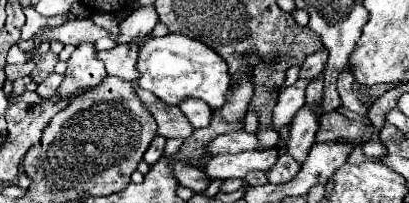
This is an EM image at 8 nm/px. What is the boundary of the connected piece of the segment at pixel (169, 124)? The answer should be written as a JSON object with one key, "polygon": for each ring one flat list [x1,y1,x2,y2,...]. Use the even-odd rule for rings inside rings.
{"polygon":[[137,89,139,97,143,99,143,103,147,105,147,109,153,113,159,129,157,133,163,135,165,139,169,137,179,137,179,139,187,139,193,133,191,123,187,123,185,115,181,113,179,107,167,107,167,103,163,103,161,99,155,99,155,95,151,95,149,91]]}

